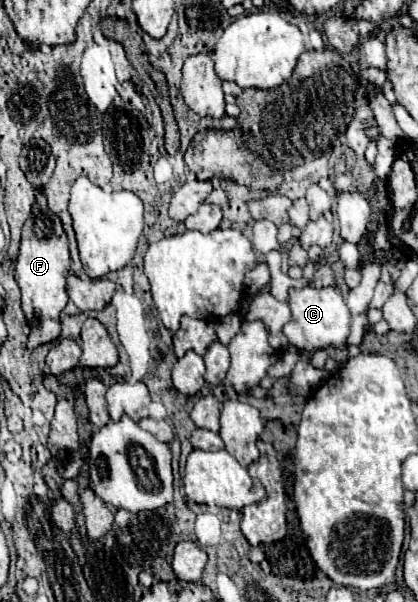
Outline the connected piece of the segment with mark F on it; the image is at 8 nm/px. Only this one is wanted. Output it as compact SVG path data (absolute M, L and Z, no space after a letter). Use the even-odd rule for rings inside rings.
M32 215L24 223L20 253L16 259L16 283L22 291L22 309L30 325L28 347L38 347L42 343L60 337L60 313L68 303L66 277L70 271L70 251L68 237L62 229L58 215Z

